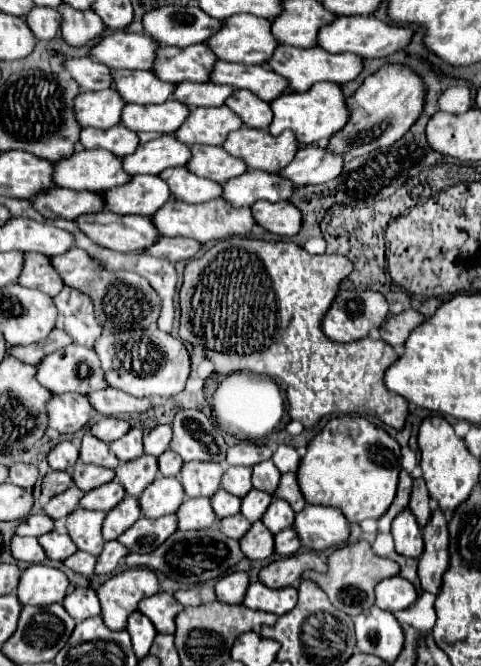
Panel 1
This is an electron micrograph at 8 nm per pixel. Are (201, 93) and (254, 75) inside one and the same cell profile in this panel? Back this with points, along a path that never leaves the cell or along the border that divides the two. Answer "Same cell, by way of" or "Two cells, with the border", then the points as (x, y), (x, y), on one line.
Two cells, with the border (211, 81), (215, 82), (216, 84), (230, 85), (233, 86), (235, 89)

